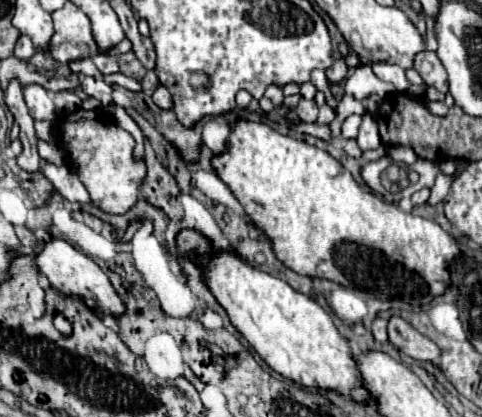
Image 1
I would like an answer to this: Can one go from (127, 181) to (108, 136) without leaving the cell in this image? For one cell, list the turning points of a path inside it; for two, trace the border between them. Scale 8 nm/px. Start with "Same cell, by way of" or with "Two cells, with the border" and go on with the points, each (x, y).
Same cell, by way of (112, 172)

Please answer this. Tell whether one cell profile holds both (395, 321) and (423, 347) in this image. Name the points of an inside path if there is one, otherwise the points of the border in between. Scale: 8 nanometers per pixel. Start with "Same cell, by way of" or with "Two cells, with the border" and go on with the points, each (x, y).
Same cell, by way of (408, 332)

